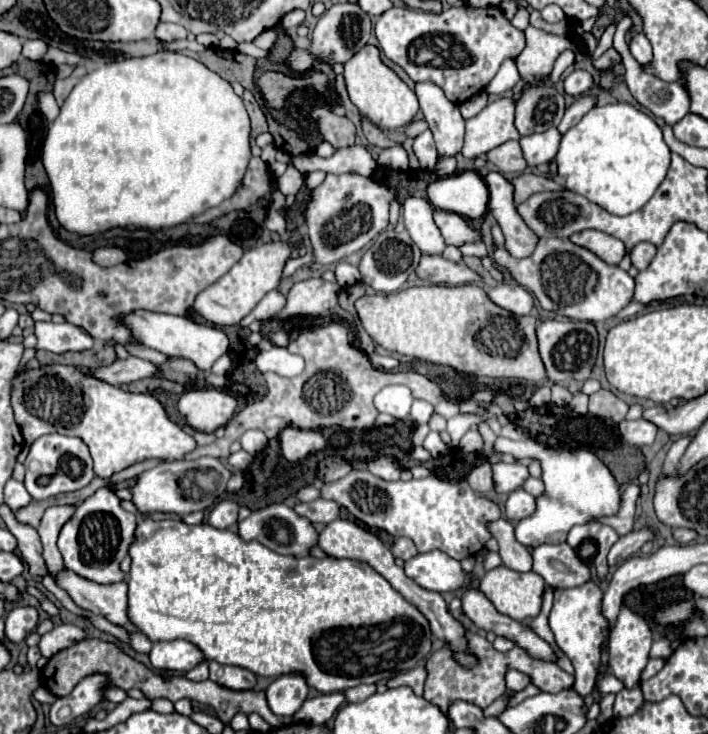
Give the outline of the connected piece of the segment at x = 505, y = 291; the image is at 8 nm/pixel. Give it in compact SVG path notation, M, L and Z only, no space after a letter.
M499 284L495 288L489 288L487 296L491 302L515 316L527 316L533 308L533 296L519 284Z

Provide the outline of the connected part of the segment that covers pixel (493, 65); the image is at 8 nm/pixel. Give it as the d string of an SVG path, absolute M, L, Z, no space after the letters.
M453 6L449 10L443 10L441 14L433 12L421 12L411 8L391 8L387 10L375 24L375 36L379 40L379 46L383 54L399 64L413 82L431 82L437 84L449 102L463 104L471 96L485 90L485 86L491 82L491 78L497 74L501 62L509 56L517 56L525 46L525 34L503 16L503 12L495 6L491 8L473 8L473 6Z

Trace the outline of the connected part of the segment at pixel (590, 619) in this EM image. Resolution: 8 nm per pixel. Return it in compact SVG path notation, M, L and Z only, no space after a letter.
M585 582L583 586L555 590L555 602L549 614L549 626L555 634L559 648L567 654L575 668L575 692L579 696L589 696L595 688L597 666L601 662L601 646L609 638L609 622L601 612L603 590L597 582Z

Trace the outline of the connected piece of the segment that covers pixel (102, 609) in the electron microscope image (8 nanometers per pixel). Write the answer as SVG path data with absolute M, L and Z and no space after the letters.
M65 570L57 576L57 586L61 586L83 610L103 616L127 632L137 632L135 624L127 618L127 582L95 584L71 570Z

